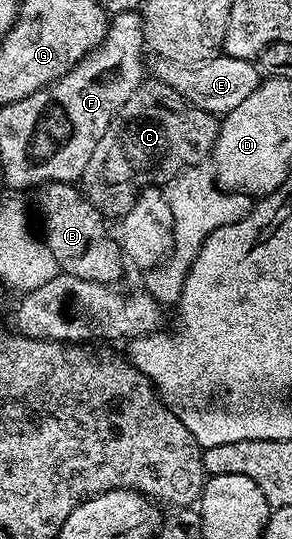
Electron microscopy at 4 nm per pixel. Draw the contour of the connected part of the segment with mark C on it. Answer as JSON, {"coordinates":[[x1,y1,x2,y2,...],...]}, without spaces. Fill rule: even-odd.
{"coordinates":[[144,80,125,100,119,115,101,136,101,144,93,148,81,179,83,195,108,219,122,219,145,188,166,187,182,170,203,166,215,146,219,123,216,115,190,106,163,82]]}

